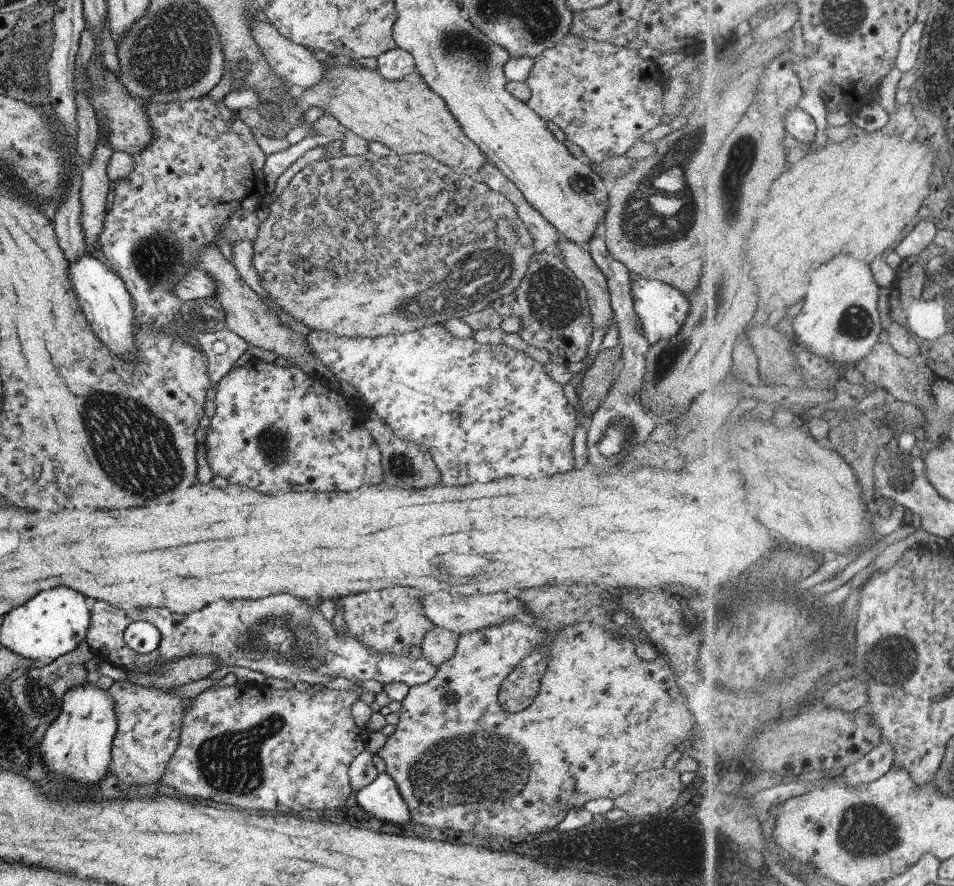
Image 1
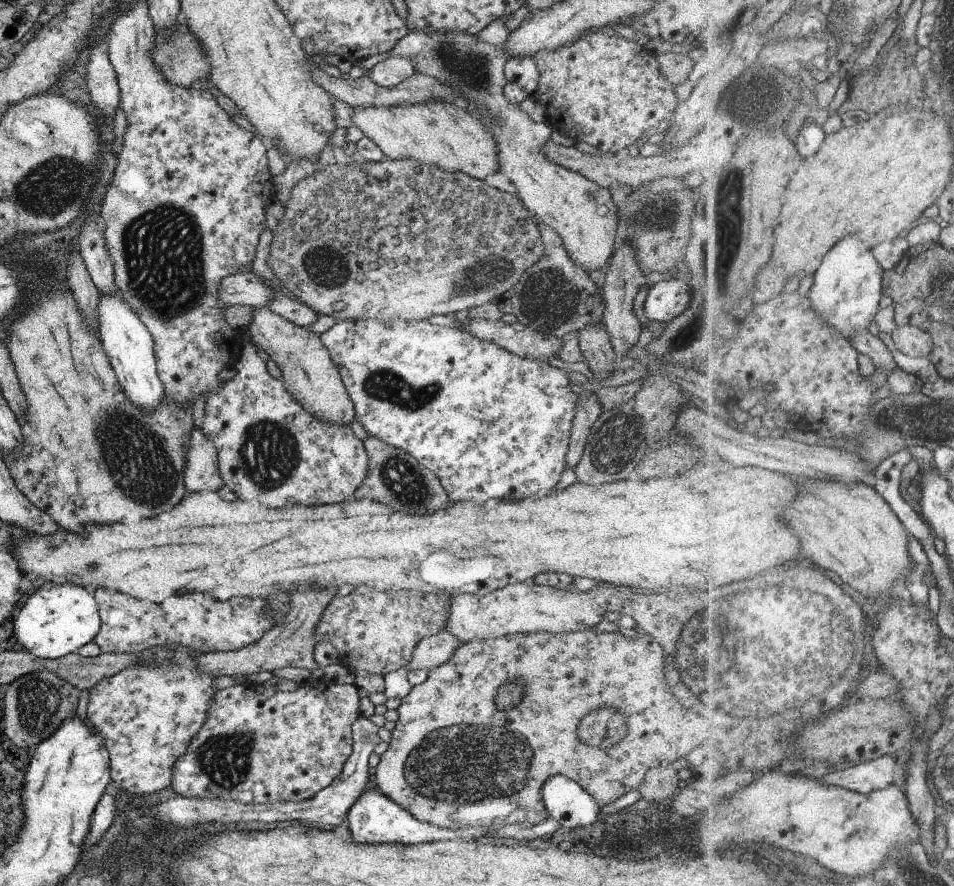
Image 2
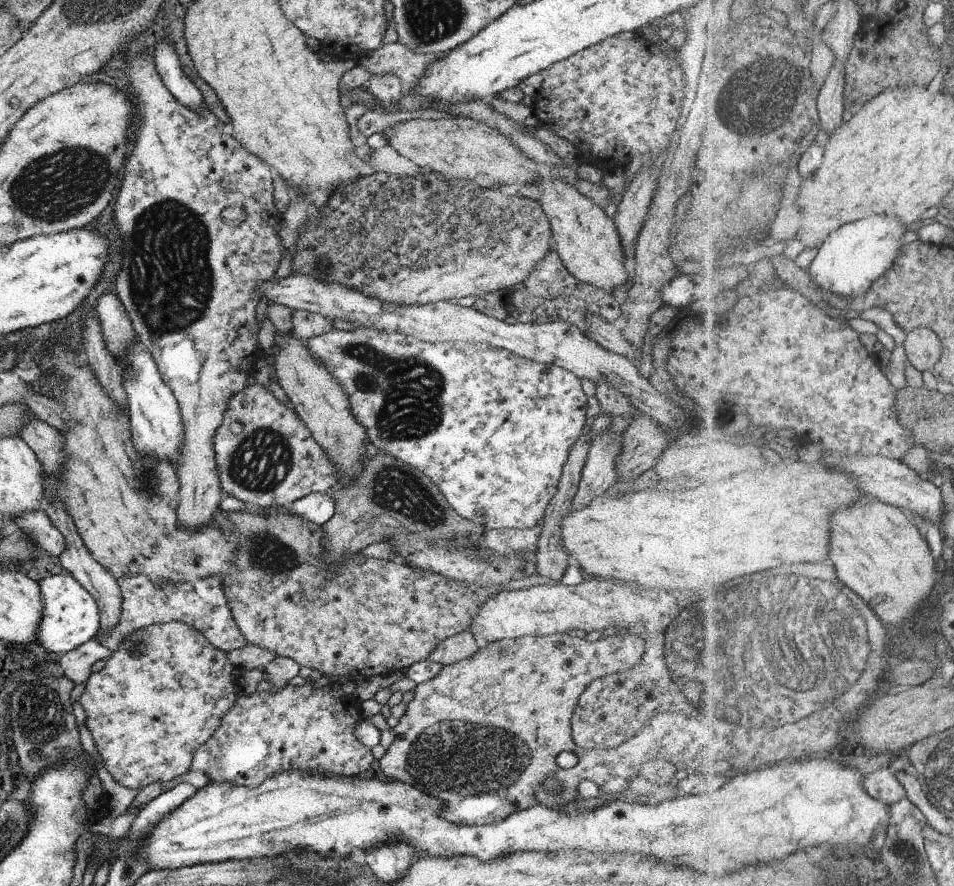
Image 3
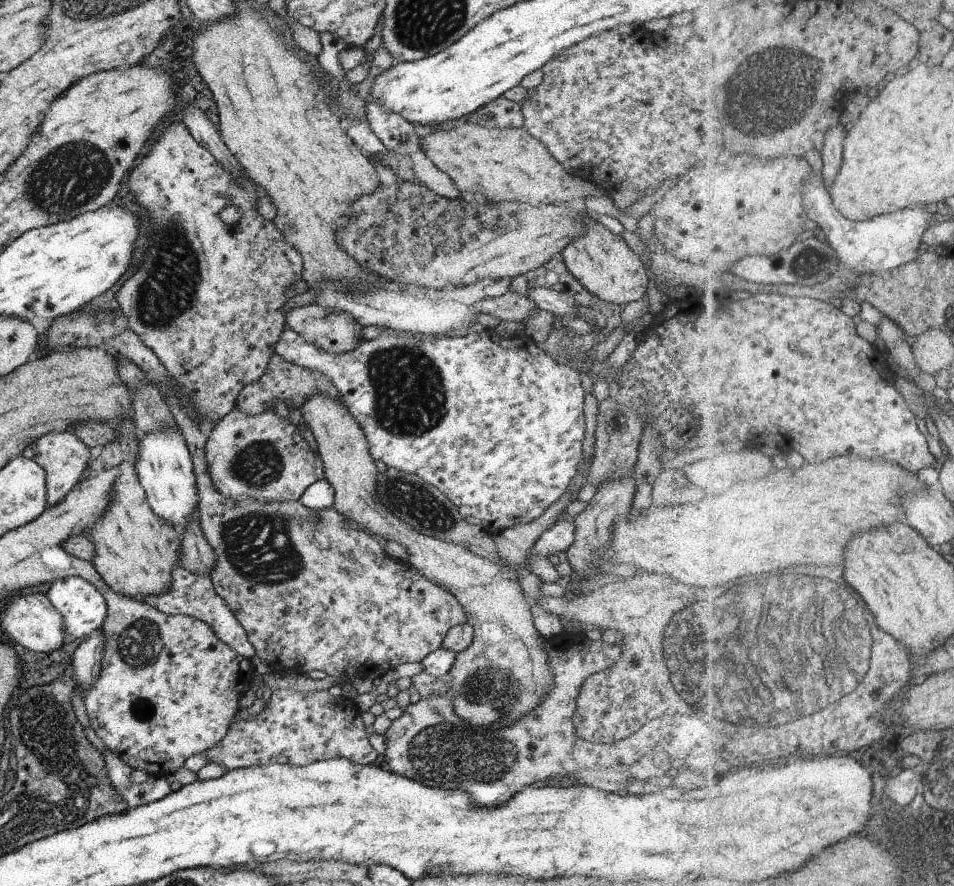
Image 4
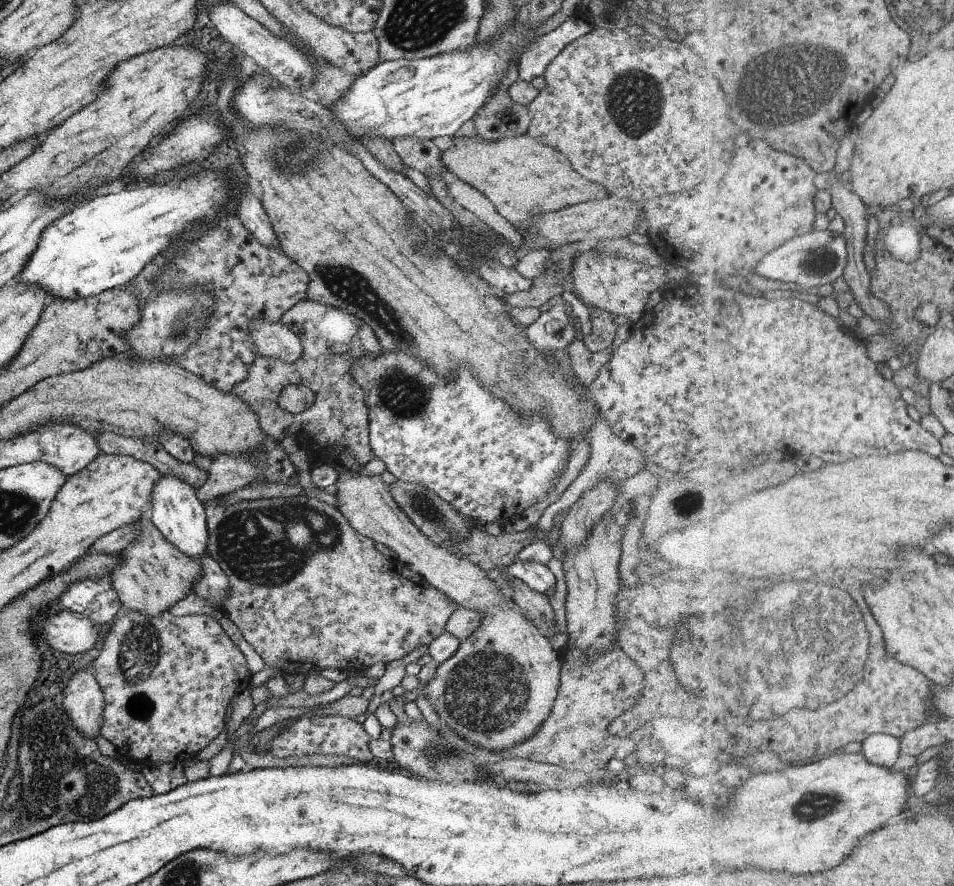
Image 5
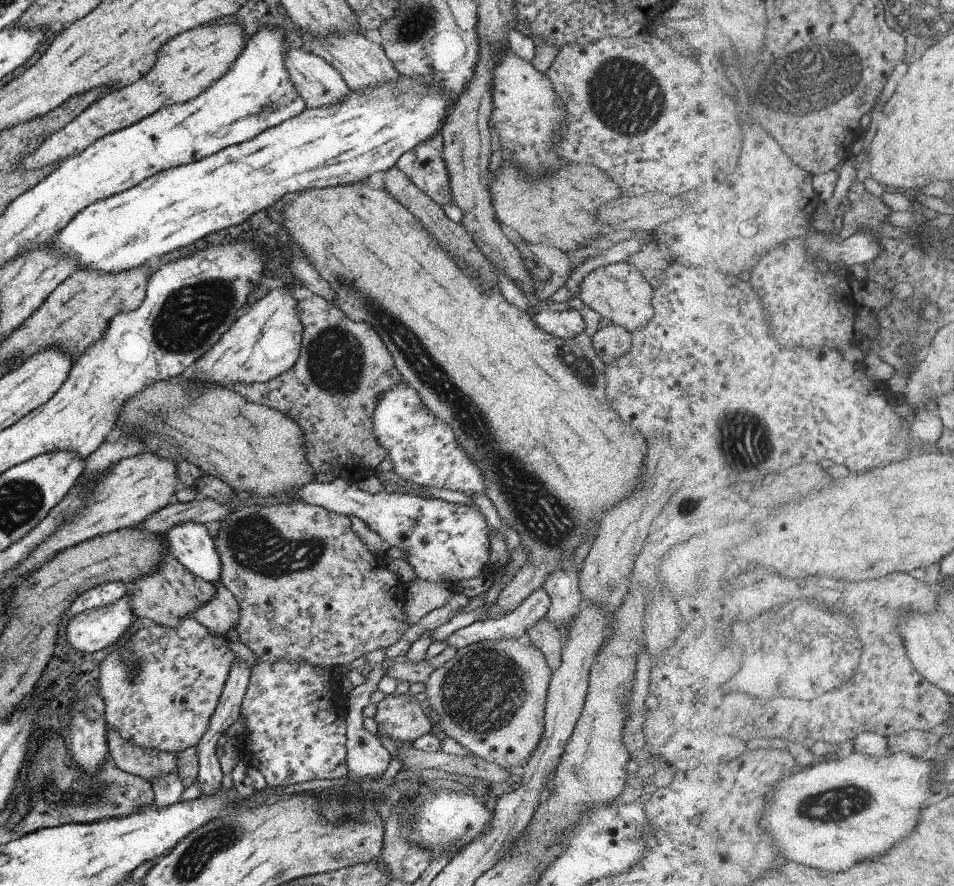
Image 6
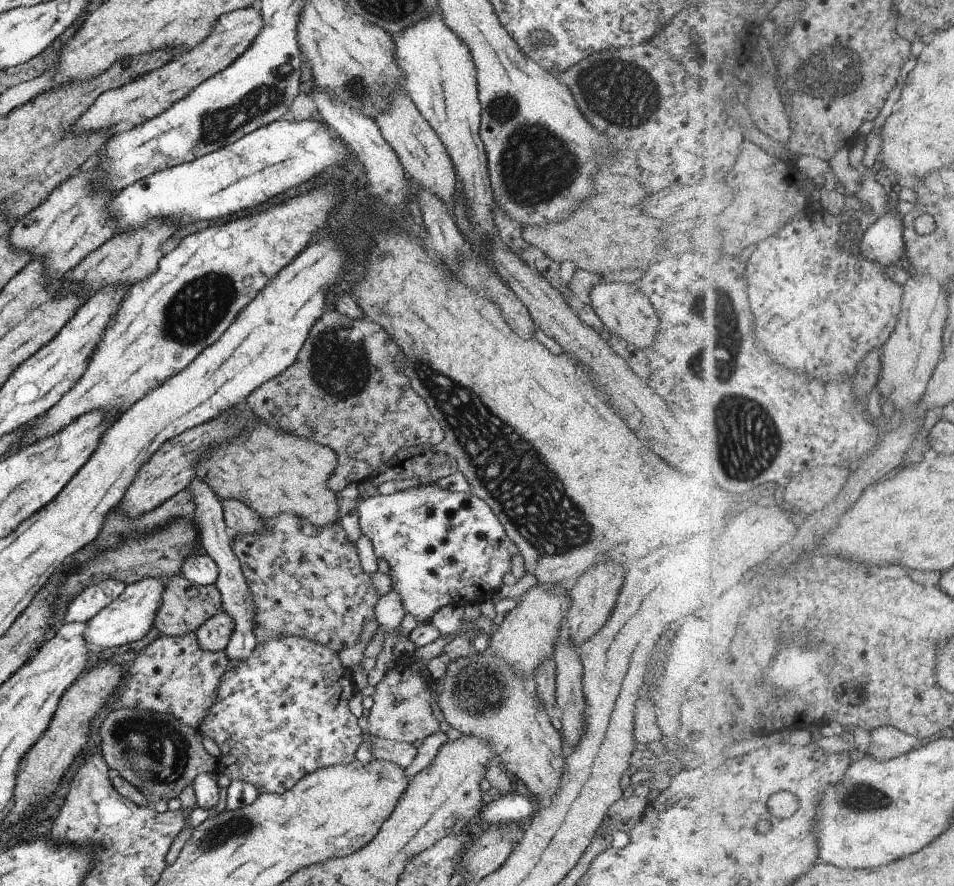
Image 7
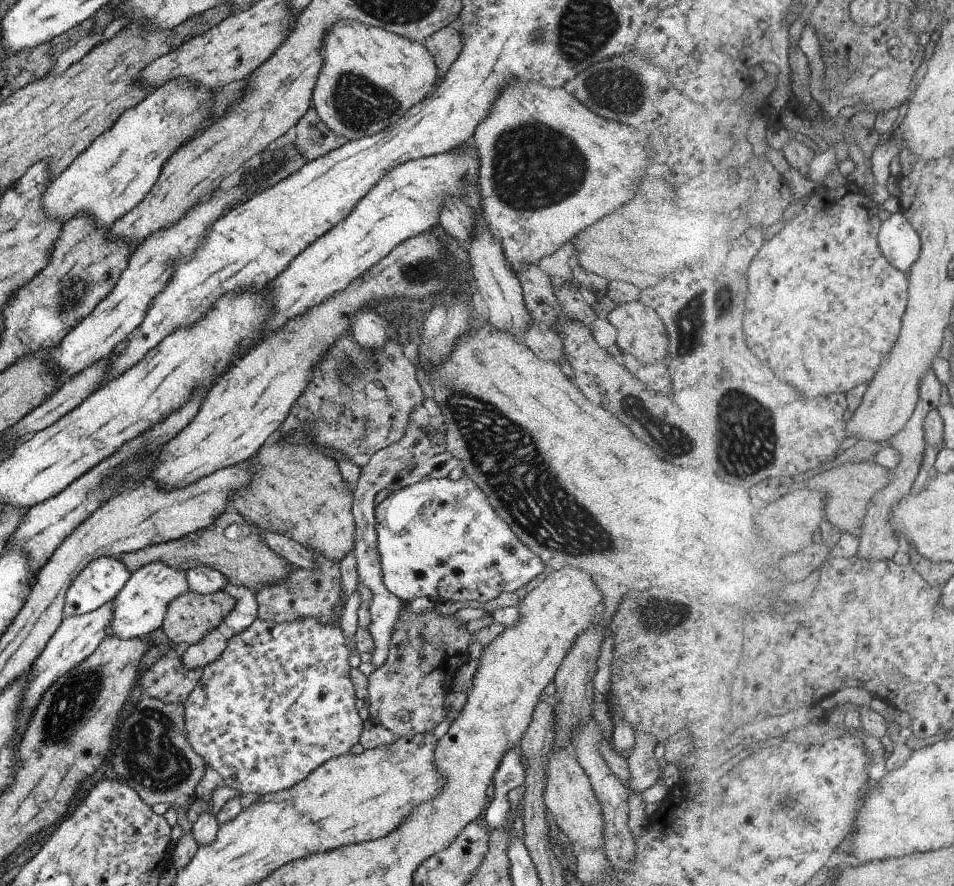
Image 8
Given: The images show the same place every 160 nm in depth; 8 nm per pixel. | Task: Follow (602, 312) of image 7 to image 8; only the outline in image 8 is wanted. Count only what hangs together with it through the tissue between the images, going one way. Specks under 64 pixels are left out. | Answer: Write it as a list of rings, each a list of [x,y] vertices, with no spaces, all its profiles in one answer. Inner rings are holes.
[[[637,300],[617,303],[607,313],[606,319],[617,332],[616,346],[621,352],[631,354],[637,362],[655,364],[667,356],[667,333],[660,316],[652,308],[647,308]]]

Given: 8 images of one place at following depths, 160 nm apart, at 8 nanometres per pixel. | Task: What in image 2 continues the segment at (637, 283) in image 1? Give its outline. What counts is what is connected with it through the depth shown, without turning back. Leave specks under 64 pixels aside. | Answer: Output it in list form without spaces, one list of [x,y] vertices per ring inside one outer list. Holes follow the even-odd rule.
[[[683,277],[652,284],[643,302],[648,320],[667,322],[679,316],[690,301],[690,288]]]

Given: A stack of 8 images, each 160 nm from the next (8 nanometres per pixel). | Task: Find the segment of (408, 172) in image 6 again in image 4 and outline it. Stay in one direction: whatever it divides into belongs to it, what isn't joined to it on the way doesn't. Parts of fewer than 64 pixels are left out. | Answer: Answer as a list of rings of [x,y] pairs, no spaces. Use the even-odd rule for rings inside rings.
[[[372,98],[367,100],[366,120],[385,150],[393,150],[402,160],[422,152],[420,138],[413,133],[414,126],[403,120],[401,115],[388,113]]]

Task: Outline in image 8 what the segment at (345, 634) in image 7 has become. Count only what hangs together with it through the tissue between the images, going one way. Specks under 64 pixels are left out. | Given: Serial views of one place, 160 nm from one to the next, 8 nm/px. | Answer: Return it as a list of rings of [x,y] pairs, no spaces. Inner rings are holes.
[[[310,550],[314,554],[316,568],[305,571],[304,569],[294,570],[287,576],[285,581],[279,581],[277,585],[266,585],[254,592],[257,604],[257,617],[263,621],[275,622],[276,624],[292,622],[307,617],[315,618],[319,623],[337,623],[340,617],[340,610],[345,603],[342,589],[340,588],[340,573],[338,570],[339,561],[329,561],[320,556],[316,551]]]

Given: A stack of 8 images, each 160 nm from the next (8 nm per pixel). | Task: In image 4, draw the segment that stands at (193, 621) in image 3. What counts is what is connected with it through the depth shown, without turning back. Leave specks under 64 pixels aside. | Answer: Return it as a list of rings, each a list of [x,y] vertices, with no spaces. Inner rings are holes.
[[[175,566],[170,572],[170,590],[159,596],[147,597],[139,601],[145,601],[153,608],[168,615],[187,615],[205,622],[211,627],[214,635],[237,654],[246,659],[254,655],[254,650],[247,640],[243,627],[237,622],[229,607],[223,599],[214,591],[211,579],[207,575],[193,574],[181,566]]]

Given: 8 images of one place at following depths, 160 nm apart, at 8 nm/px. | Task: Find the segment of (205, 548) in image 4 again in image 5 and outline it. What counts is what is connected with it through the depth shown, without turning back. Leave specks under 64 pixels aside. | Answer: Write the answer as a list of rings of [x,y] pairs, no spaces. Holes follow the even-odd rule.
[[[204,553],[197,558],[197,561],[202,573],[198,580],[192,584],[192,591],[213,607],[221,608],[221,612],[223,612],[222,603],[230,593],[227,575],[208,554]]]

